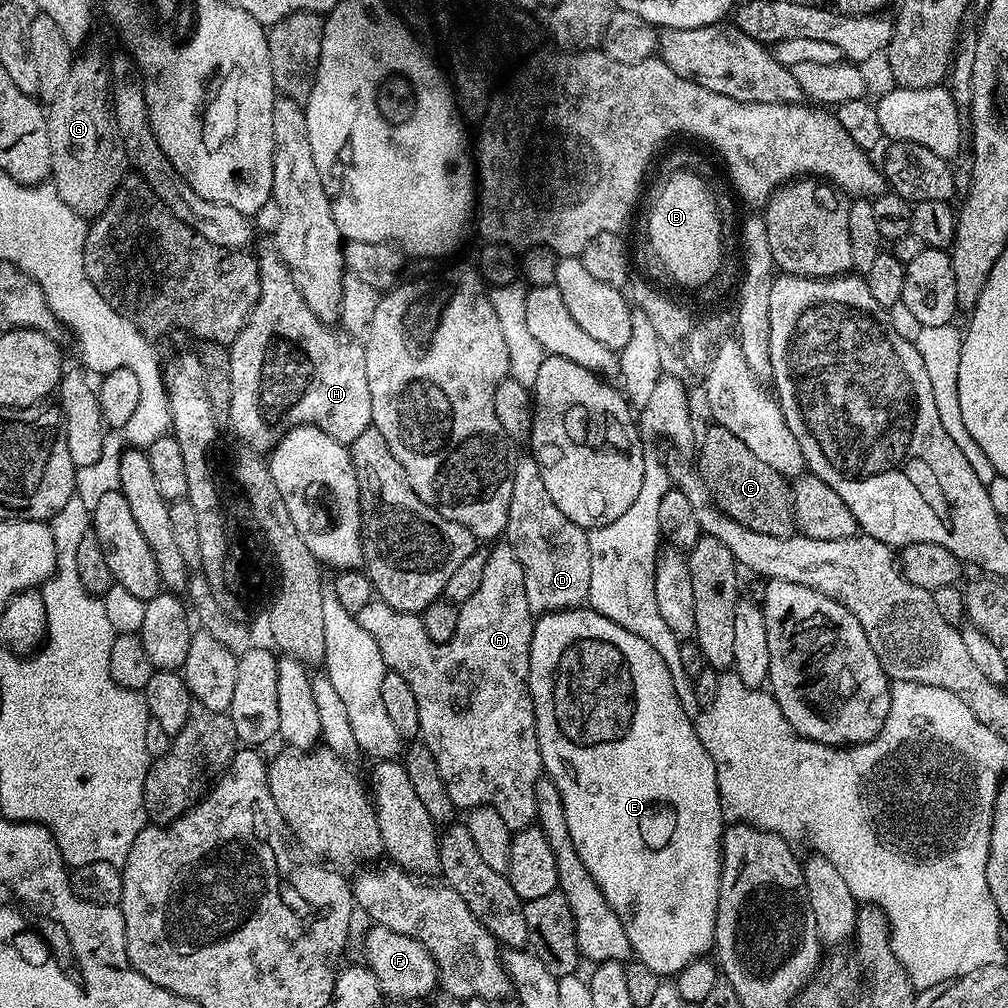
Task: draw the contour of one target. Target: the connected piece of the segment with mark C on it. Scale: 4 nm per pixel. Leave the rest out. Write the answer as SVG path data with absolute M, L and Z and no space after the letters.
M713 423L712 428L704 432L704 441L700 444L700 464L698 471L706 482L706 486L712 491L712 498L716 505L724 511L726 516L734 518L742 526L746 526L751 532L761 532L771 536L790 536L794 532L794 517L792 514L792 493L790 484L785 477L780 475L774 466L766 466L742 438L734 438L730 430L726 430L722 425Z

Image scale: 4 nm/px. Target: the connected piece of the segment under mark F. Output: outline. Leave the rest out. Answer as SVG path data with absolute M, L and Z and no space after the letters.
M379 926L370 927L364 936L364 956L366 966L378 978L380 988L389 1001L414 1002L423 996L433 995L432 987L438 984L437 962L426 946L404 934Z

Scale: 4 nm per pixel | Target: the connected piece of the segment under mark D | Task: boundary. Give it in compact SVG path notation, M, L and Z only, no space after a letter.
M531 454L515 461L514 494L510 494L507 543L511 544L526 582L526 602L530 602L533 614L561 612L567 608L579 608L588 599L590 590L590 546L588 532L578 527L558 506L546 491L546 482L538 470L538 462Z

